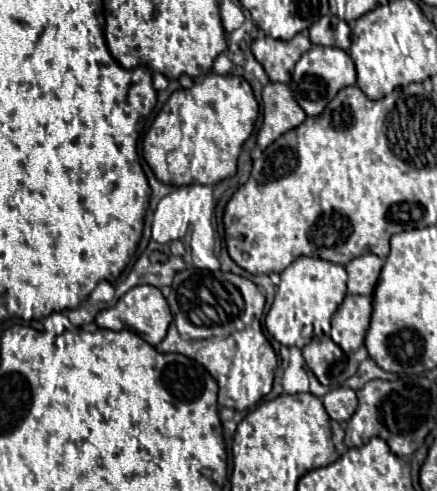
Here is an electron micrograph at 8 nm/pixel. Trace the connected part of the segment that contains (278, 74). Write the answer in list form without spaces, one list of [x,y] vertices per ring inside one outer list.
[[[298,33],[286,41],[264,37],[264,39],[256,39],[252,43],[252,53],[254,53],[256,61],[268,73],[270,81],[288,83],[294,63],[298,61],[298,57],[302,53],[306,53],[310,49],[310,45],[312,45],[310,39],[302,33]]]

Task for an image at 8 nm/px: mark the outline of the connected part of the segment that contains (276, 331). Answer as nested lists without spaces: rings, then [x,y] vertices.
[[[298,257],[282,273],[282,283],[276,289],[274,303],[266,315],[268,333],[282,345],[304,347],[314,337],[314,323],[322,317],[322,325],[316,331],[330,331],[330,317],[346,295],[346,269],[338,263],[320,257]]]

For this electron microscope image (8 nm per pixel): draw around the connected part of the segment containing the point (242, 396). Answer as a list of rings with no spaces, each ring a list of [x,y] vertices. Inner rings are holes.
[[[200,269],[176,273],[170,289],[168,305],[174,319],[168,327],[168,335],[156,345],[158,353],[182,353],[204,365],[220,387],[218,405],[234,411],[254,407],[270,393],[276,369],[276,353],[260,325],[264,309],[260,289],[252,285],[252,293],[244,295],[230,281]]]

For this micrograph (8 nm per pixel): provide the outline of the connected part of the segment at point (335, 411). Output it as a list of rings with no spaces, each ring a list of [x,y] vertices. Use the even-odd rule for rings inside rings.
[[[338,387],[338,389],[328,391],[324,395],[322,403],[324,403],[326,413],[330,415],[330,419],[334,419],[338,423],[348,421],[352,417],[352,413],[356,411],[356,407],[358,407],[356,391],[350,389],[350,387]]]

